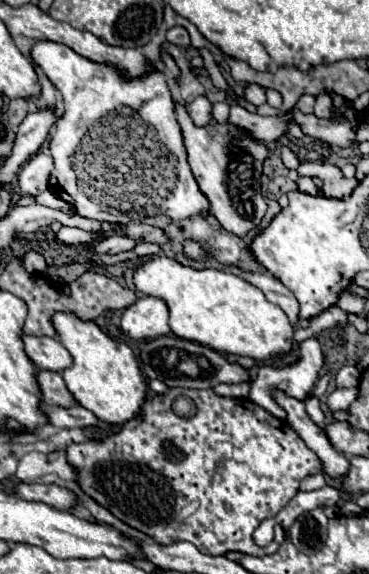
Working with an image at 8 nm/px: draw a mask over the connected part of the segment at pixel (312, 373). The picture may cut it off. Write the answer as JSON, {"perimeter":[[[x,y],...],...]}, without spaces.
{"perimeter":[[[306,338],[304,342],[300,342],[298,344],[298,352],[300,352],[300,358],[294,364],[288,364],[288,366],[262,364],[260,370],[258,370],[258,376],[256,376],[254,384],[250,386],[250,400],[254,404],[262,406],[264,410],[268,410],[272,416],[276,416],[280,420],[286,420],[286,412],[274,400],[270,400],[270,396],[266,396],[266,384],[278,384],[278,388],[282,388],[284,392],[290,392],[290,396],[294,396],[298,400],[304,400],[312,392],[312,388],[314,388],[314,384],[316,384],[316,380],[320,376],[320,368],[324,364],[322,346],[320,346],[320,342],[316,338]]]}

